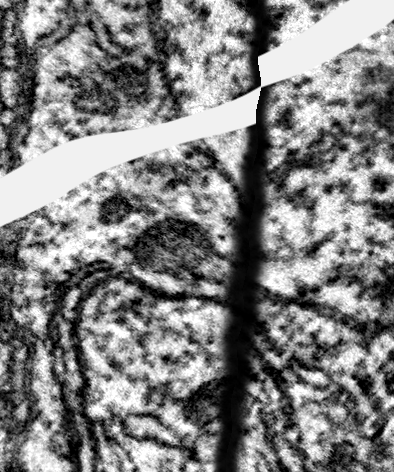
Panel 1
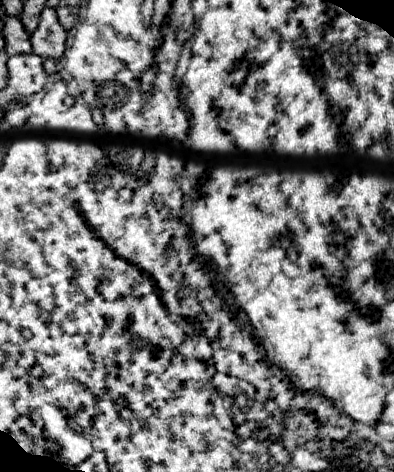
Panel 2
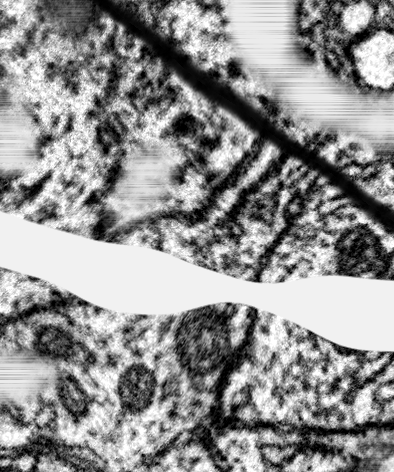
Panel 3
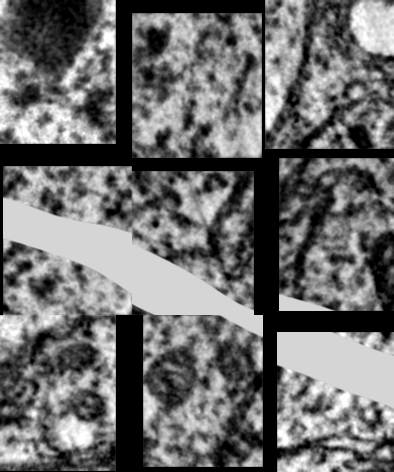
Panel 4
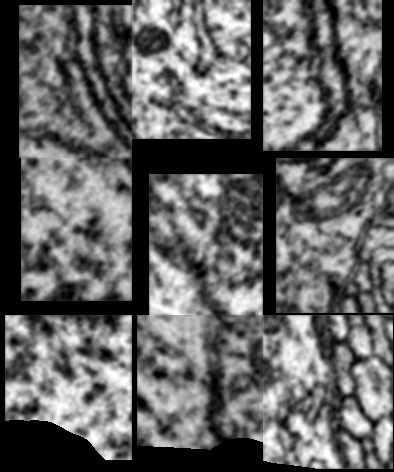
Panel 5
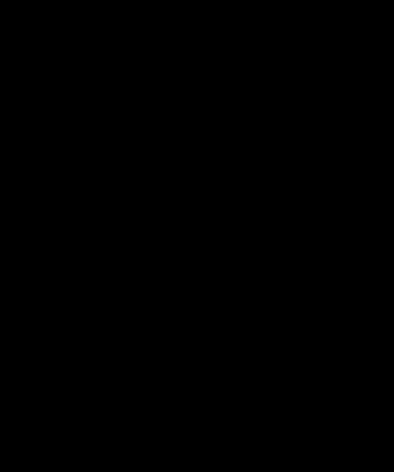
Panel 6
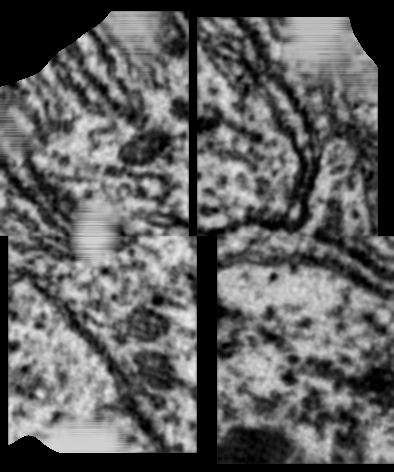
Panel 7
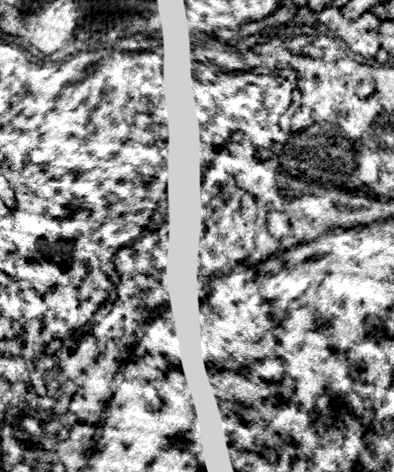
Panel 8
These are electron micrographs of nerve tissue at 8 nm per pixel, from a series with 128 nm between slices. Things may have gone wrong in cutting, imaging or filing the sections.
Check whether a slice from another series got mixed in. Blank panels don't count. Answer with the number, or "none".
none

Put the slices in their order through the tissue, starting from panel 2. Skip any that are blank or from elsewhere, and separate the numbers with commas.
2, 8, 4, 3, 1, 7, 5

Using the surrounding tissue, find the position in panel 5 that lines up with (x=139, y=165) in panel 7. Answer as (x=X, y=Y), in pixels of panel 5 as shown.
(x=162, y=50)

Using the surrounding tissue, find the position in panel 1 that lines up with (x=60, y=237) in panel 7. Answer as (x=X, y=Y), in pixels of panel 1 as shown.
(x=192, y=245)

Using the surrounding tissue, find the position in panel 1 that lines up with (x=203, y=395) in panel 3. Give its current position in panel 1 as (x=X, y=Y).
(x=109, y=260)

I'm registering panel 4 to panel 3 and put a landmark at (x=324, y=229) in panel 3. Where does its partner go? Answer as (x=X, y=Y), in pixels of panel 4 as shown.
(x=351, y=226)

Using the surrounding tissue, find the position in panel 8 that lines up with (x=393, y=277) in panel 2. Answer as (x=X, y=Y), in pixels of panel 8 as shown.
(x=247, y=465)

